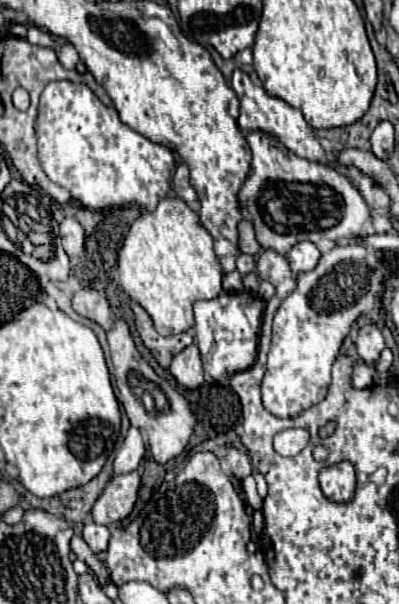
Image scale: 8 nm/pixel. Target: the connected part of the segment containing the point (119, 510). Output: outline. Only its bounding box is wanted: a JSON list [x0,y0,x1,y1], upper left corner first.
[93,473,139,525]

